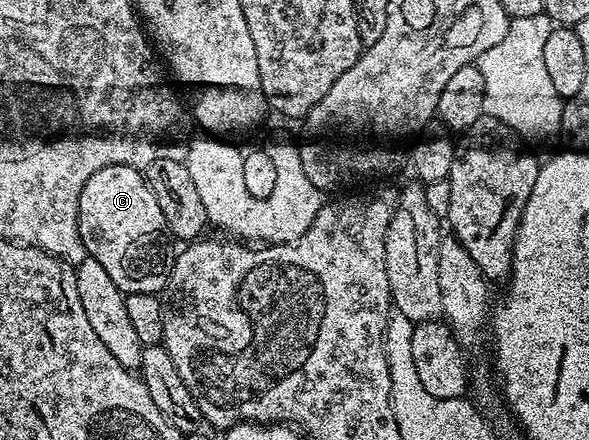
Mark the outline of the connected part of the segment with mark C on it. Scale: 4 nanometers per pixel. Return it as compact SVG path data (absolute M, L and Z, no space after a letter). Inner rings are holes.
M137 167L98 168L98 172L86 180L78 200L78 232L82 236L85 255L96 258L106 268L107 275L124 295L159 295L168 285L174 258L171 253L168 255L167 242L170 242L170 235L166 216L162 216L162 208L158 208L158 200L154 200L154 192L150 192L147 177Z

